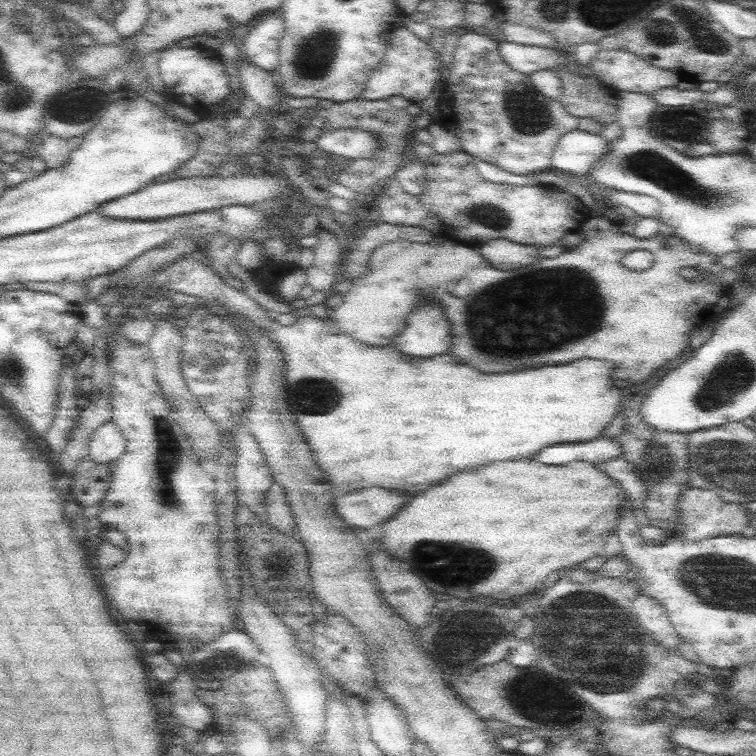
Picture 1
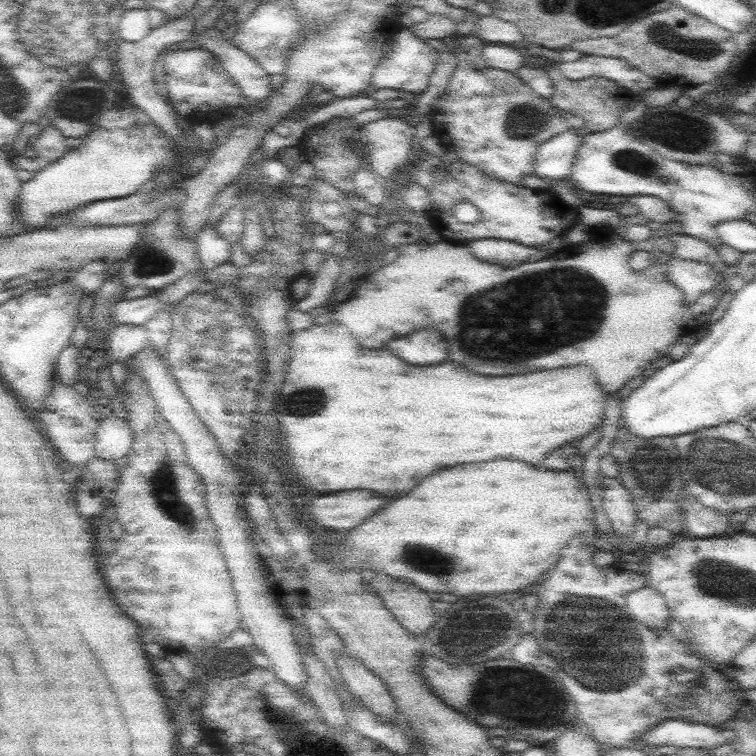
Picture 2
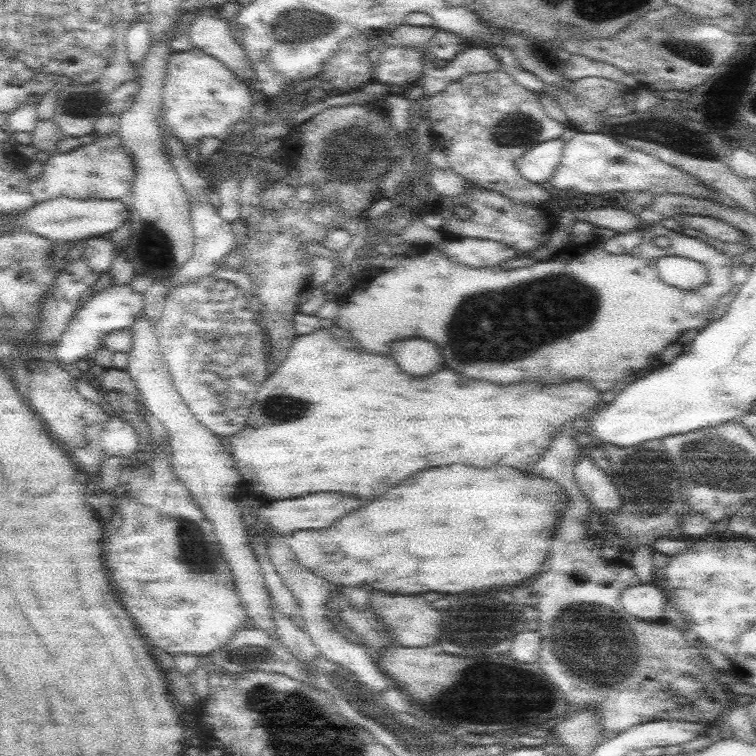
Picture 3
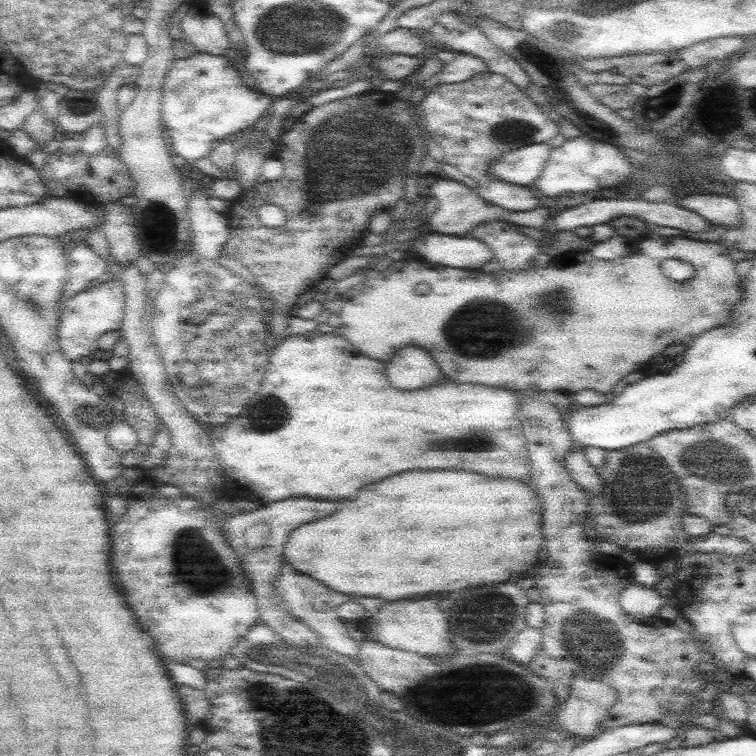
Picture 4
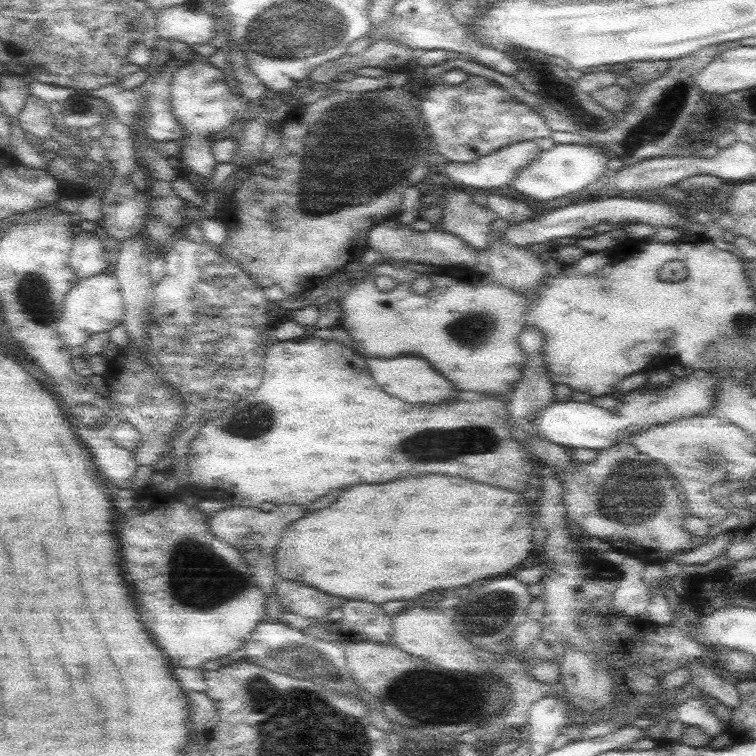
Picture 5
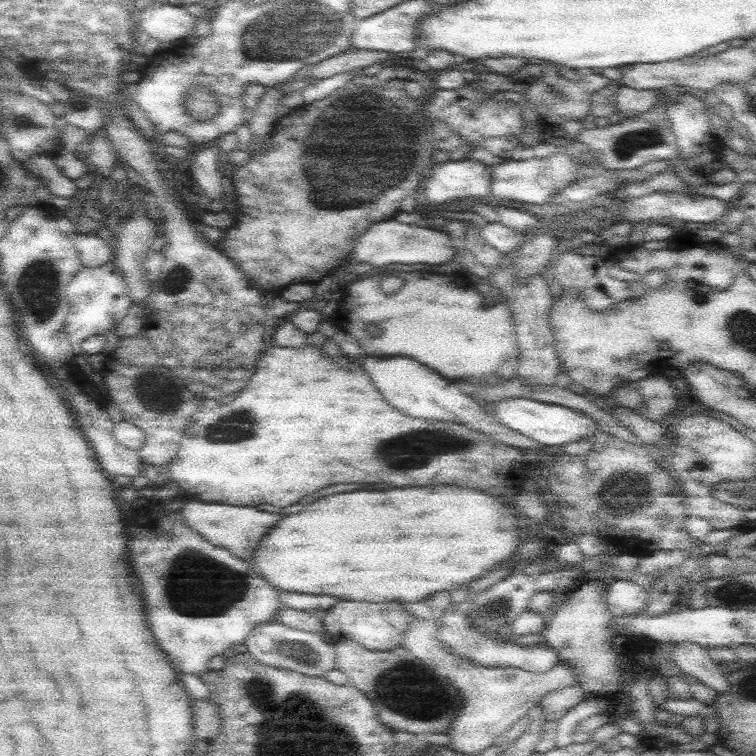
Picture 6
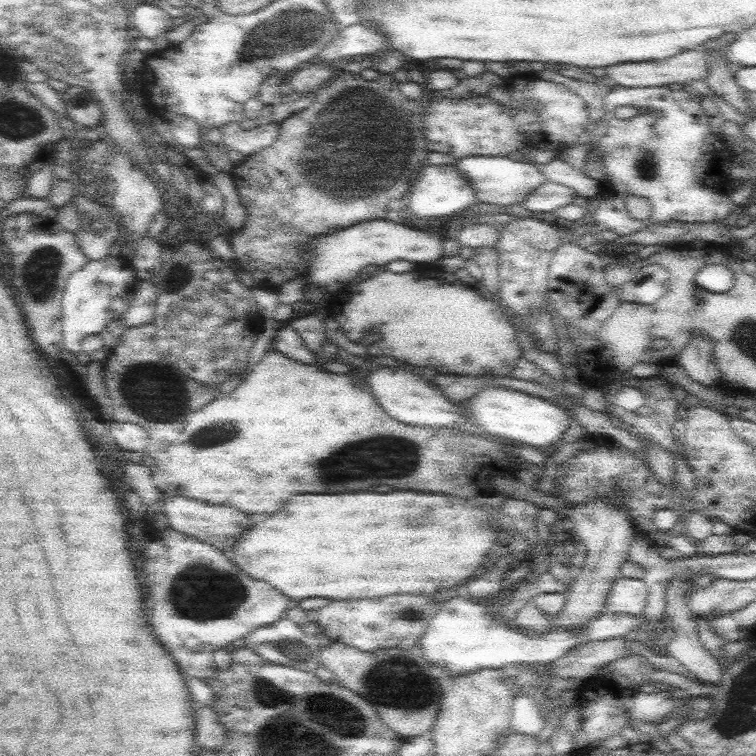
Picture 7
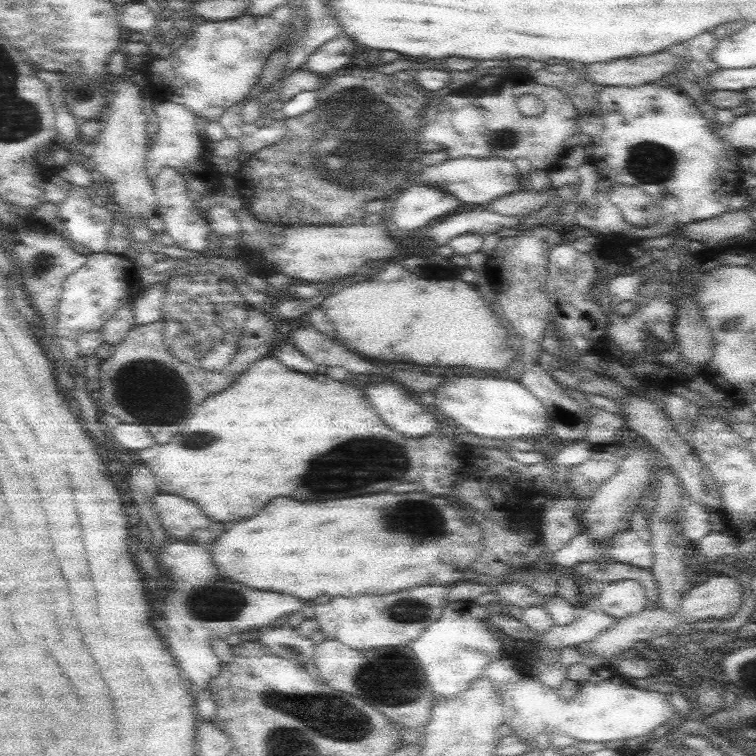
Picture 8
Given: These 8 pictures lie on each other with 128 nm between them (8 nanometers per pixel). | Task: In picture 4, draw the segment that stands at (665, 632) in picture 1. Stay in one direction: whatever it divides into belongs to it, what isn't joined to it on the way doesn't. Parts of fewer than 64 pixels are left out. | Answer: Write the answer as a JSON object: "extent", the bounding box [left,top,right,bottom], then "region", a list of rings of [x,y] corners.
{"extent":[620,580,669,620],"region":[[[634,580],[630,581],[620,593],[622,609],[641,620],[658,615],[669,600],[668,597],[661,596],[657,589],[644,586]]]}

